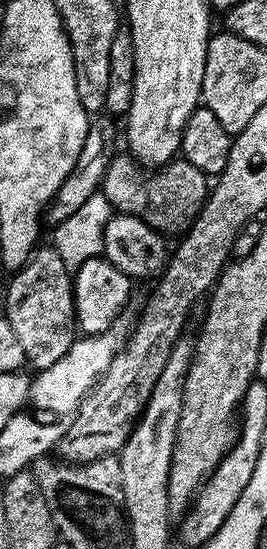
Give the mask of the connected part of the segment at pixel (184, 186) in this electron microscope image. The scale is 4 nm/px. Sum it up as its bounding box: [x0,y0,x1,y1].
[100,156,208,235]

